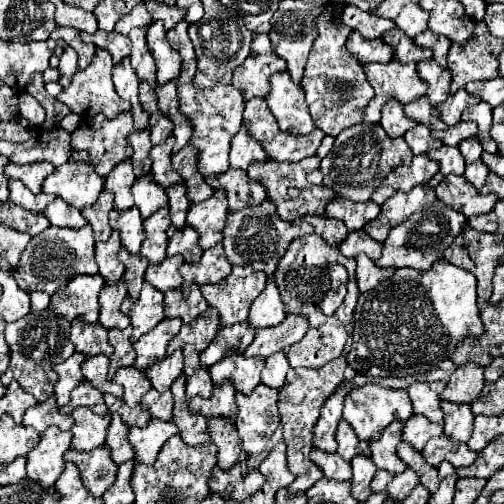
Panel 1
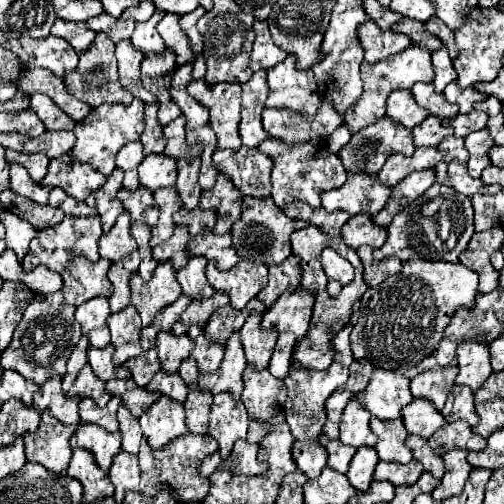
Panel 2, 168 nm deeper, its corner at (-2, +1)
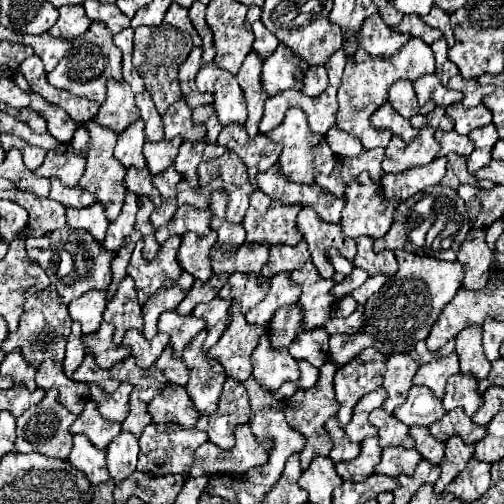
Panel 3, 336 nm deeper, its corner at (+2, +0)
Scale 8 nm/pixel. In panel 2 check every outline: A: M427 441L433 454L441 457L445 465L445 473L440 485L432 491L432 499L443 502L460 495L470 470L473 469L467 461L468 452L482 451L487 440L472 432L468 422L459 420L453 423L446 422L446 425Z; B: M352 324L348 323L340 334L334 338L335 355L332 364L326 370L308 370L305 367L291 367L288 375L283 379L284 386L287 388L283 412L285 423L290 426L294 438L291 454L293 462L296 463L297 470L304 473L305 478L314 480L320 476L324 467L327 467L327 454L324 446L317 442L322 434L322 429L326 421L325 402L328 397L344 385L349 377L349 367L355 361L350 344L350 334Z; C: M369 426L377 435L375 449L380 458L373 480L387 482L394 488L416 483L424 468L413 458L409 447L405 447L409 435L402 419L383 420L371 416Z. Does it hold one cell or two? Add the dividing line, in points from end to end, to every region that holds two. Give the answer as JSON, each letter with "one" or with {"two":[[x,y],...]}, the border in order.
{"A":{"two":[[467,452],[463,448],[452,448],[441,458]]},"B":"one","C":{"two":[[413,458],[407,463],[380,460]]}}

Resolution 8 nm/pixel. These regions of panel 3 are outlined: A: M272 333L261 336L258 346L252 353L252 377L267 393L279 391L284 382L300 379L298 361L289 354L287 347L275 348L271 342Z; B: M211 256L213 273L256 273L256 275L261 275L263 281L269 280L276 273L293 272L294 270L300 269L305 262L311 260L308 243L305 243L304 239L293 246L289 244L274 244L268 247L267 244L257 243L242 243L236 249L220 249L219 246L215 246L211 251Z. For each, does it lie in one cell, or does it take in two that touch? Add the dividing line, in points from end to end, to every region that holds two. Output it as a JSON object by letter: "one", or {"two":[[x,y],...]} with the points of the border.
{"A":"one","B":{"two":[[269,247],[268,257],[259,271],[260,274]]}}

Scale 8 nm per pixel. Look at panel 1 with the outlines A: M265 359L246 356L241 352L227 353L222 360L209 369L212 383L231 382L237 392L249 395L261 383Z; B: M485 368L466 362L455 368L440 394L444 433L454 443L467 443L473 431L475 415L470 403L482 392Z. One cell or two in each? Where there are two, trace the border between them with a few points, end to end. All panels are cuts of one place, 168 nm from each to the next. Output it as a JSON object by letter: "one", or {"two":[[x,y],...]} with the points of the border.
{"A":"one","B":{"two":[[441,401],[447,399],[457,403],[468,403]]}}

